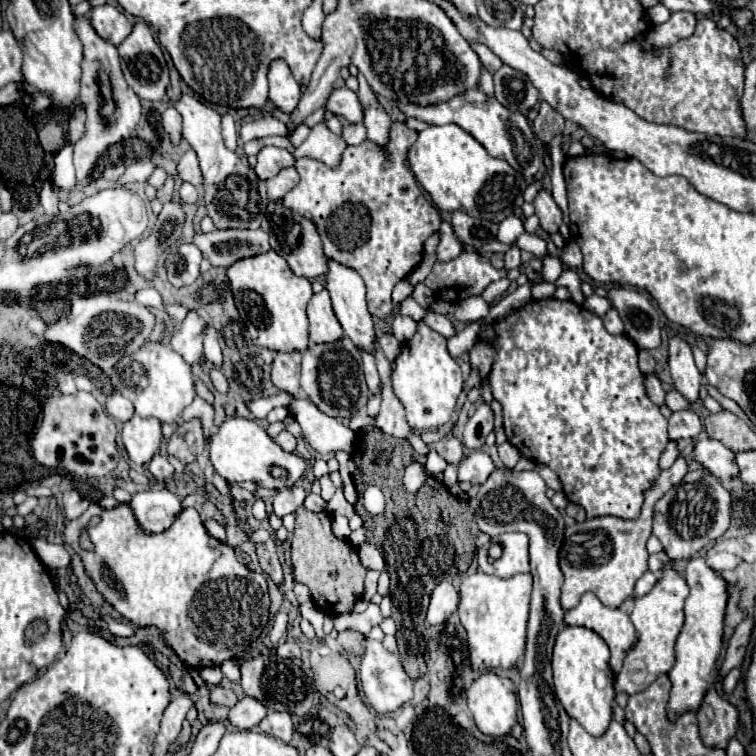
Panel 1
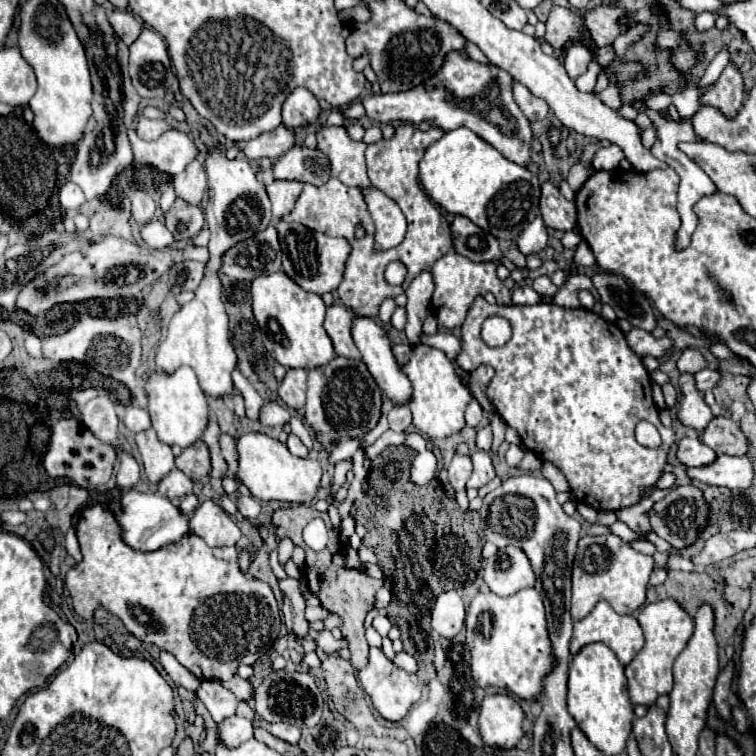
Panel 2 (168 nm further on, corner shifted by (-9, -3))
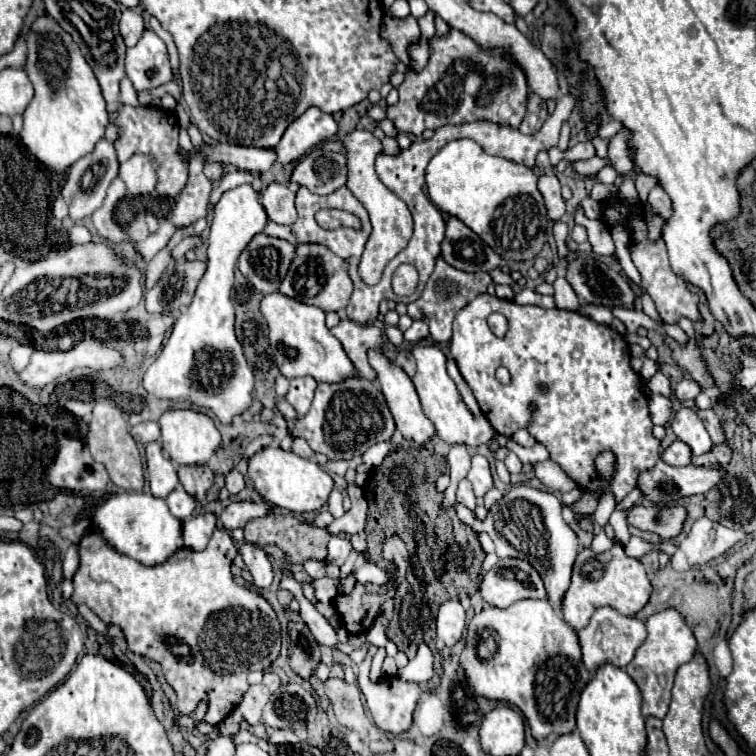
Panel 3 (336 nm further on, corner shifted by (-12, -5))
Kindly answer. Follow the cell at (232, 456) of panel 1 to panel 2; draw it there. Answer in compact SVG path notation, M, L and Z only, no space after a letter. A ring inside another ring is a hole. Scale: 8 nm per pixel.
M245 433L237 439L239 469L237 479L251 491L253 497L261 501L287 501L287 503L305 503L309 505L315 499L321 465L315 459L301 459L289 453L287 445L265 435L265 433Z

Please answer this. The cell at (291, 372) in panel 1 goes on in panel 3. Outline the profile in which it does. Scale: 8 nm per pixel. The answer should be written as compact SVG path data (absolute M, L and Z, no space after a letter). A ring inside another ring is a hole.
M300 377L300 379L290 381L290 391L286 395L286 401L296 409L298 415L308 413L316 385L318 383L312 377Z

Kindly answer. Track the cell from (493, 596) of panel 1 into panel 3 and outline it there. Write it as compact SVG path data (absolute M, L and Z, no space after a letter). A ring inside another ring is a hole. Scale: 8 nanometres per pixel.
M546 599L516 601L508 609L486 605L468 625L460 667L480 697L516 705L524 713L536 741L576 731L578 699L584 685L592 679L582 663L576 631L562 621ZM484 629L496 637L496 653L492 657L480 657L480 633Z

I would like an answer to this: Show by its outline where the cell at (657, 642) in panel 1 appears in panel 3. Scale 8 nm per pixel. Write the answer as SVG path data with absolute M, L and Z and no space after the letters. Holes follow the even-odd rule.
M666 609L662 613L656 613L648 617L646 621L648 637L646 641L636 649L634 659L624 667L624 671L634 679L642 693L642 713L644 717L658 717L662 719L668 713L670 705L670 689L674 683L676 669L684 663L688 663L694 657L696 639L692 635L692 629L686 625L682 615L676 609Z

